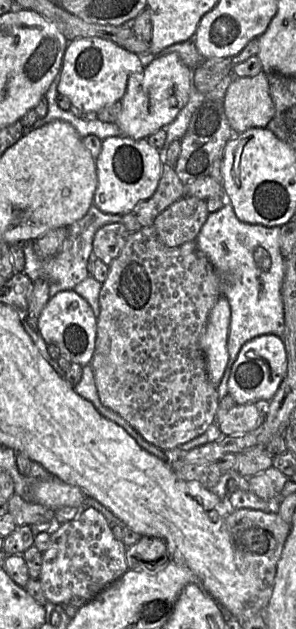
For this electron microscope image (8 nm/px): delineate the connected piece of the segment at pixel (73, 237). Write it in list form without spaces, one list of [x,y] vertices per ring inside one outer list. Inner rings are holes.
[[[92,205],[86,215],[68,227],[66,238],[61,251],[51,259],[42,260],[34,251],[33,243],[22,243],[21,247],[25,255],[25,267],[23,273],[32,281],[45,278],[49,283],[49,295],[54,296],[60,291],[74,290],[84,298],[98,318],[100,313],[99,294],[102,283],[90,276],[88,270],[89,261],[93,257],[93,238],[98,229],[109,223],[122,223],[121,215],[103,213],[95,205]]]

